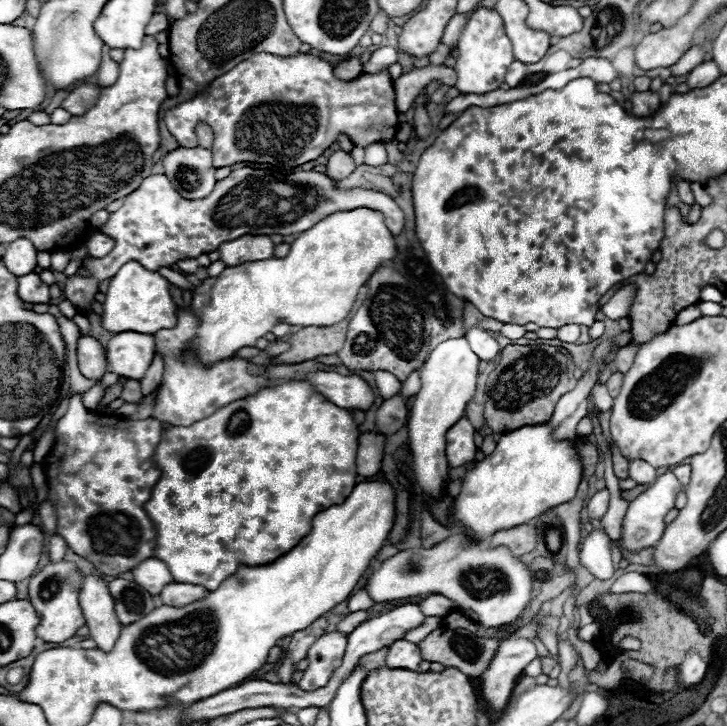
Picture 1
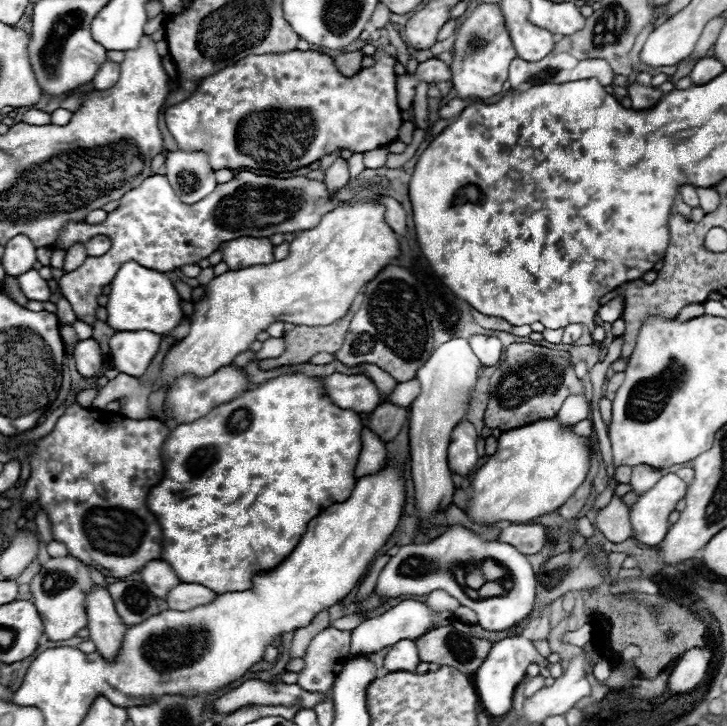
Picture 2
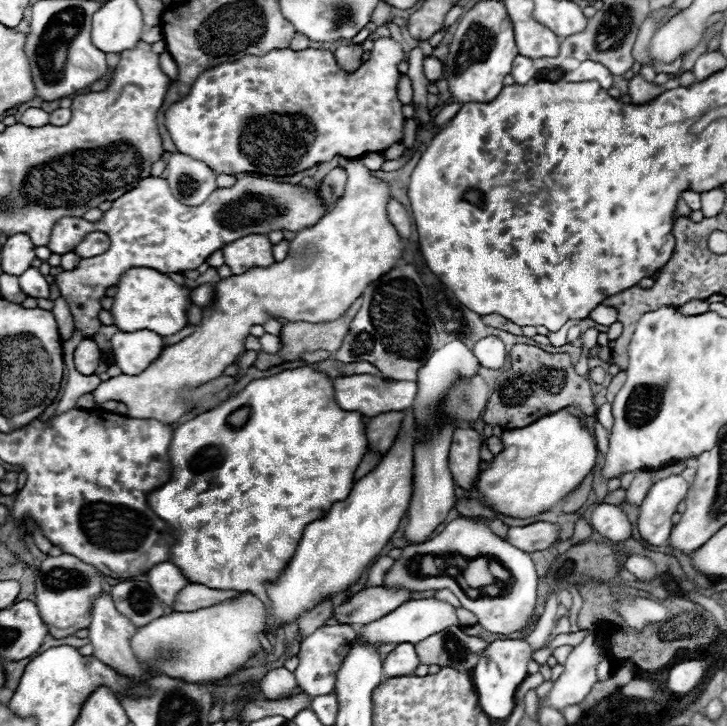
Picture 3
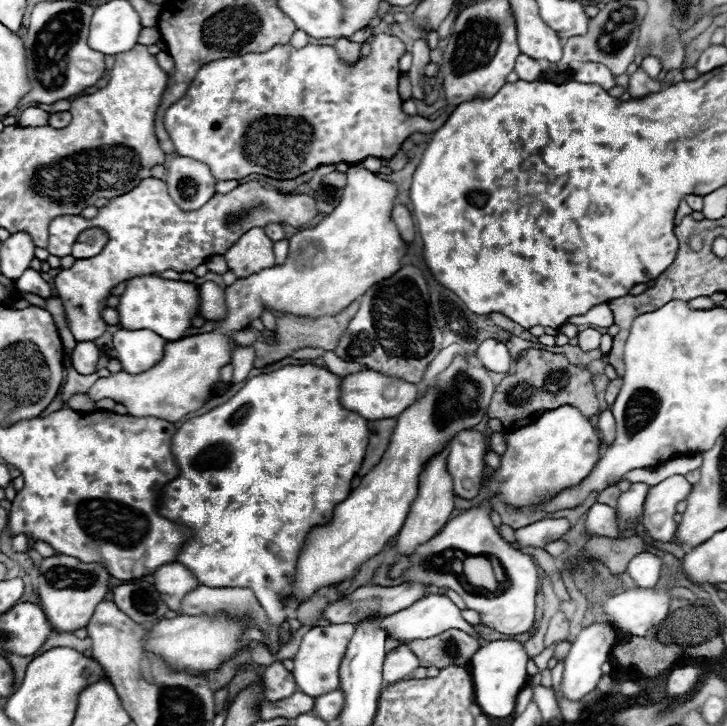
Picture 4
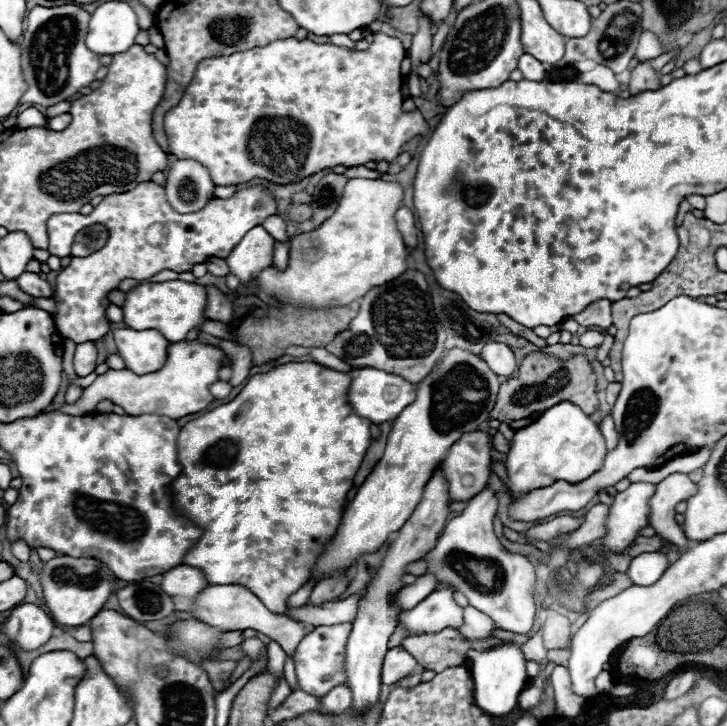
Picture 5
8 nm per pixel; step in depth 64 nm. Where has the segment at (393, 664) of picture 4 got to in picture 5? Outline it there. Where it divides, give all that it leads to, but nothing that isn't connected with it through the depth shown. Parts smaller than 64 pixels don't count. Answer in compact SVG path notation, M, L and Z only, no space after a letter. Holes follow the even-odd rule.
M402 646L390 648L382 662L382 682L390 686L390 684L402 680L404 676L408 676L416 666L418 666L418 662L414 660L414 656L410 652L406 652Z

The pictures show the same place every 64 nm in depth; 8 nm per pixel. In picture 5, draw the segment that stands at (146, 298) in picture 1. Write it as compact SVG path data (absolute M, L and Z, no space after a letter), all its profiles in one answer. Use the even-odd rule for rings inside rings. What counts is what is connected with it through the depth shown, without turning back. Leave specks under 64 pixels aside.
M168 280L168 282L144 282L142 286L136 286L136 290L130 290L126 294L126 302L122 306L124 310L124 322L132 330L158 330L164 334L168 342L182 342L190 330L202 328L204 308L206 308L206 286L190 284L182 280Z

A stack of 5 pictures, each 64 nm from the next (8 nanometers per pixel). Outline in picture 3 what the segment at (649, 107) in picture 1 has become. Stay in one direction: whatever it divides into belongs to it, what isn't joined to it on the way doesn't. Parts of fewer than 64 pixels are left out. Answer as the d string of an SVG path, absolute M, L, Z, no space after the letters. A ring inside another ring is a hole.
M642 74L632 76L630 82L628 82L628 94L630 94L630 98L632 98L634 104L646 104L646 102L650 102L652 98L656 98L662 92L664 92L662 86L644 80Z

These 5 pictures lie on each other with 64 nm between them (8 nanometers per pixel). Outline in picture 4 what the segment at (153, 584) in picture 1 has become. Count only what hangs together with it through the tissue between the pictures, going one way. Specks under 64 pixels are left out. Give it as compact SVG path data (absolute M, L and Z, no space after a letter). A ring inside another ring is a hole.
M174 562L160 566L154 572L154 586L162 594L162 600L170 606L170 610L180 610L182 598L190 590L194 590L194 586L200 586L200 582L186 566Z

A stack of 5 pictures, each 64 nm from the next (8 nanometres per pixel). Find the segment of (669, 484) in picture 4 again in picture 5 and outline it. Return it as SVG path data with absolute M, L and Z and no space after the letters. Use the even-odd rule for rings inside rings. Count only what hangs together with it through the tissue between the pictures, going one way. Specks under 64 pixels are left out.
M670 474L656 486L656 494L650 500L650 526L656 530L656 534L676 544L682 552L688 546L688 538L674 520L674 506L682 500L688 500L696 492L698 486L690 480L688 474Z

